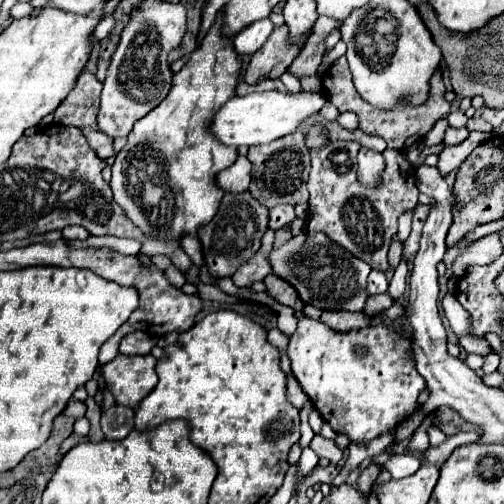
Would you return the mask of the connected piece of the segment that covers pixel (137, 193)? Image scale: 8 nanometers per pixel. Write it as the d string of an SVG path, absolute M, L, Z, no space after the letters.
M220 11L200 45L188 55L186 65L172 75L172 87L166 99L154 111L134 123L132 131L128 133L126 147L114 157L110 179L114 201L146 237L168 241L180 241L184 235L198 237L200 227L212 221L224 197L224 191L216 183L216 175L238 159L238 147L220 143L210 129L216 111L236 95L236 85L242 77L242 57L236 53L232 39L222 35L222 25L224 15Z

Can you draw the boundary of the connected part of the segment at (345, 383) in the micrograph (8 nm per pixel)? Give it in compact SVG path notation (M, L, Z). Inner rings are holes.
M300 319L288 343L288 357L296 381L322 419L352 443L366 443L394 431L422 407L418 395L426 383L412 361L412 339L406 333L400 335L392 325L382 323L342 333L320 321ZM358 347L364 349L364 355L356 351Z

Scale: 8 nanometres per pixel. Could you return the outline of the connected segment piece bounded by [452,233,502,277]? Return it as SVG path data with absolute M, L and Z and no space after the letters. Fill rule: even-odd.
M490 233L472 243L452 265L454 277L462 277L468 265L488 265L502 253L500 233Z

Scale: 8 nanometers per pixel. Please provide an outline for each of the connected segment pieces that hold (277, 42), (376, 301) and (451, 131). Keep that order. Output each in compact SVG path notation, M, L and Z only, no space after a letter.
M288 25L276 27L268 37L268 41L262 45L262 49L258 49L252 55L252 61L244 73L244 81L254 85L262 81L262 77L278 79L290 67L290 63L300 55L302 47L304 45L300 43L290 43Z
M386 293L384 295L376 295L376 297L368 297L368 301L366 301L366 313L368 315L372 315L372 313L380 313L380 311L384 311L384 309L388 309L390 305L392 305L394 301L390 299L390 297L386 297Z
M448 127L446 135L444 135L444 143L446 143L446 145L458 145L458 143L462 143L466 137L468 137L468 129Z

